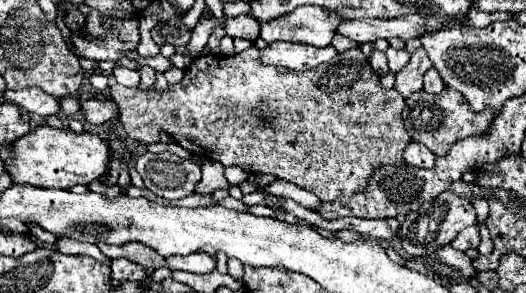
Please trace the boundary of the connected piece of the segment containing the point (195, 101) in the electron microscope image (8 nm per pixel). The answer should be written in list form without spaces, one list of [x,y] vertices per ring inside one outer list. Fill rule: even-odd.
[[[249,48],[241,54],[233,54],[233,56],[217,56],[217,54],[203,54],[197,56],[189,68],[185,70],[185,76],[181,82],[167,86],[163,92],[157,92],[153,86],[149,90],[141,90],[137,88],[127,88],[121,84],[113,84],[111,86],[111,98],[117,102],[119,106],[119,122],[125,128],[127,136],[141,142],[141,144],[155,144],[159,142],[159,134],[165,130],[179,146],[183,146],[187,152],[197,154],[201,158],[207,160],[215,160],[221,162],[223,166],[239,166],[249,174],[269,174],[275,178],[283,178],[289,180],[309,192],[313,192],[321,202],[327,202],[331,198],[337,198],[339,194],[357,194],[359,190],[363,190],[363,186],[367,184],[367,178],[371,176],[371,172],[375,168],[379,168],[381,164],[401,164],[403,162],[403,148],[411,142],[407,130],[403,128],[403,120],[401,120],[401,112],[405,106],[403,96],[393,88],[393,90],[385,90],[379,82],[379,74],[375,74],[369,66],[367,56],[361,52],[361,48],[351,48],[341,52],[339,56],[335,56],[333,62],[327,62],[323,66],[311,68],[307,72],[291,72],[291,70],[279,70],[277,66],[259,66],[259,54],[257,48]]]

